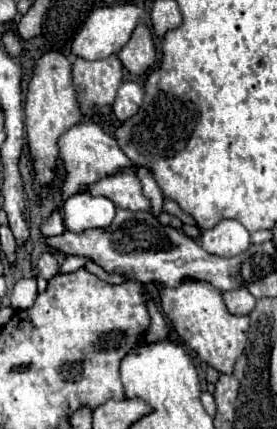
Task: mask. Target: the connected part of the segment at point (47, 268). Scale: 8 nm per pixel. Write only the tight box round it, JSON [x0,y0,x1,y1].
[37,252,59,280]

